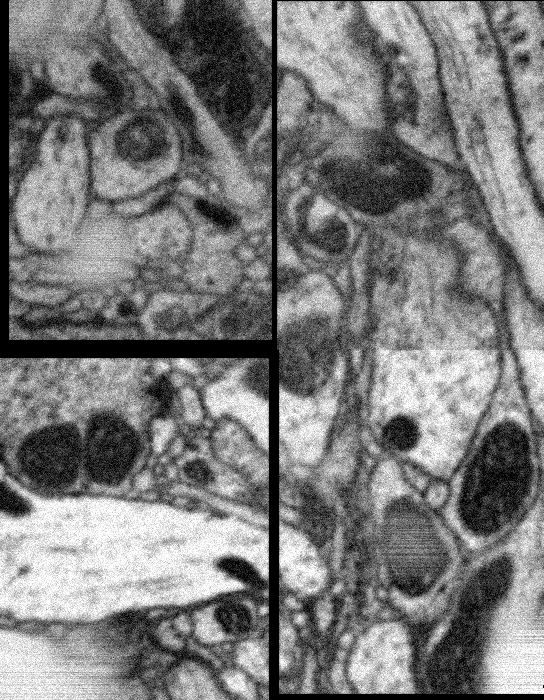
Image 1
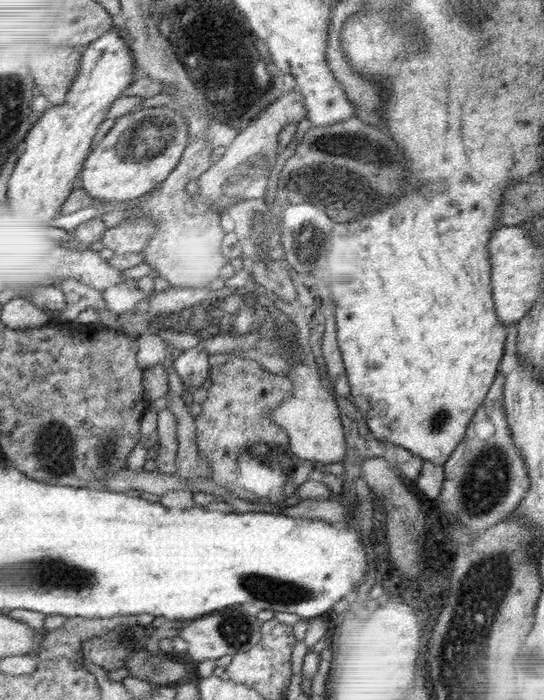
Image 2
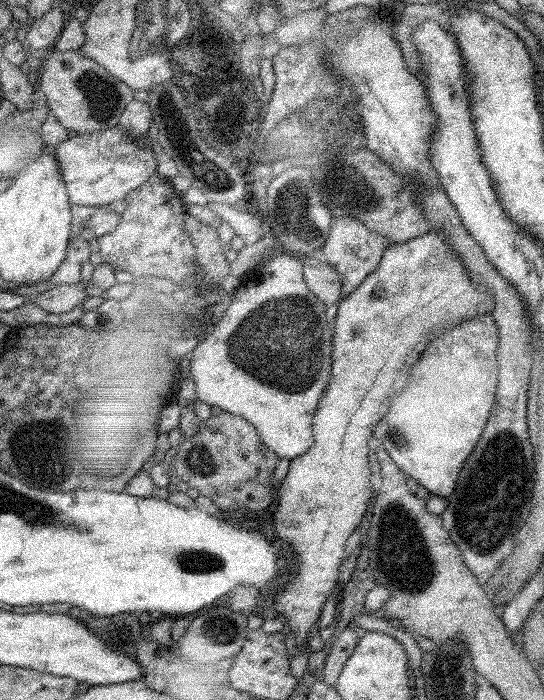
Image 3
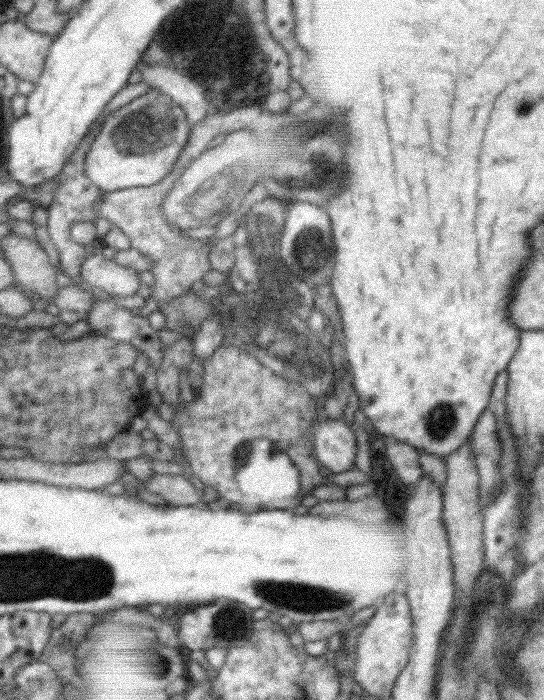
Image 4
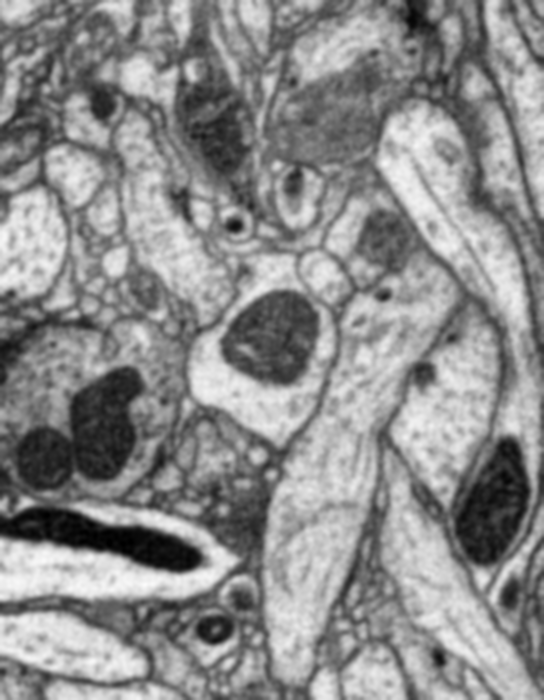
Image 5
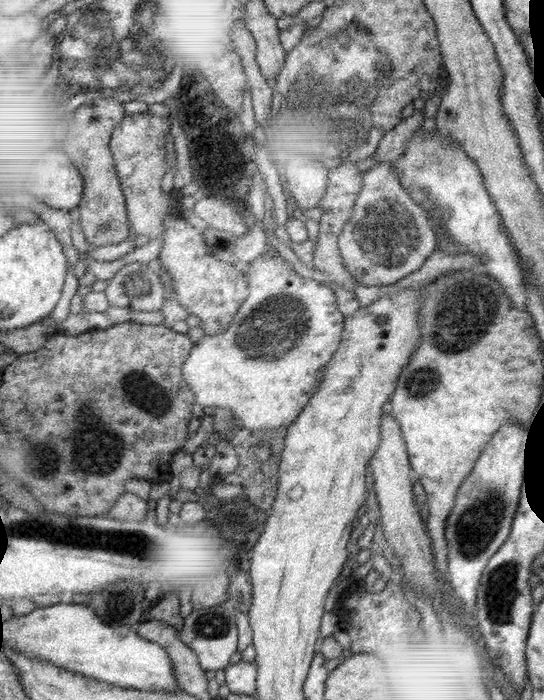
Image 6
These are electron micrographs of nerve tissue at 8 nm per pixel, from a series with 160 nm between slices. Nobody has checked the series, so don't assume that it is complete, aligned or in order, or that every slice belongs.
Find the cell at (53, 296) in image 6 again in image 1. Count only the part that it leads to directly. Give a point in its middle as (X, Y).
(52, 199)

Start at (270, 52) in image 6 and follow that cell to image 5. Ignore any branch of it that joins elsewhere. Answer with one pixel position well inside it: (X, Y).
(253, 7)

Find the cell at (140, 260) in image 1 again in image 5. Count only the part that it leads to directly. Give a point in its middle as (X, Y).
(165, 244)

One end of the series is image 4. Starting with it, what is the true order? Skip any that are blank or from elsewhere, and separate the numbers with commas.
4, 2, 1, 3, 5, 6

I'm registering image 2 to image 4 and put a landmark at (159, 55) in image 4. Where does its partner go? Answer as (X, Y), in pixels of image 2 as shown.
(170, 58)

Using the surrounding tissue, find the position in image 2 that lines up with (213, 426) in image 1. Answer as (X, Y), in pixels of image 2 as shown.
(211, 408)

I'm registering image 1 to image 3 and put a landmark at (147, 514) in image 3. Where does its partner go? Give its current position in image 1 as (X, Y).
(151, 519)

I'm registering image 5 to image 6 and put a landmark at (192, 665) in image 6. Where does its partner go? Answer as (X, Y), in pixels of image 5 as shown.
(187, 667)

